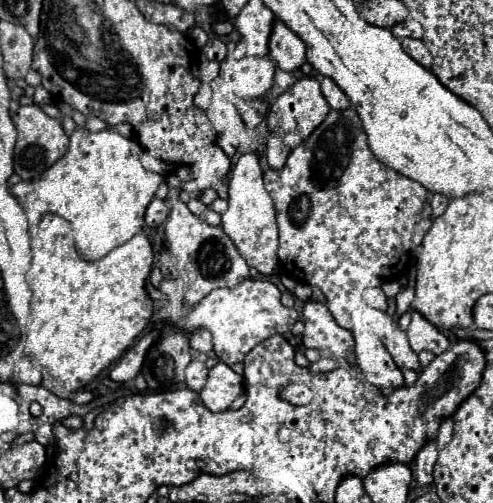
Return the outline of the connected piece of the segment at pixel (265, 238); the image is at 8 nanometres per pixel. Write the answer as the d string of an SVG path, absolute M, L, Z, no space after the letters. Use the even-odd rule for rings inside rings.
M253 153L241 155L231 169L229 207L221 215L221 219L223 219L223 231L231 237L231 241L237 245L239 253L245 257L245 261L251 267L255 267L263 275L282 274L277 270L279 235L275 225L275 203L267 193L267 189L263 187L263 169L259 167L259 161Z

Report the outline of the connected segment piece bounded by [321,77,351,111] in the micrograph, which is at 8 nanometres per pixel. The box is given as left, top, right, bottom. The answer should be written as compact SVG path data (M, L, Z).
M325 77L323 81L321 81L321 91L323 91L323 95L325 95L325 99L329 101L329 105L331 105L331 109L337 109L337 111L345 111L345 109L349 109L351 107L351 101L347 99L347 95L329 79L329 77Z

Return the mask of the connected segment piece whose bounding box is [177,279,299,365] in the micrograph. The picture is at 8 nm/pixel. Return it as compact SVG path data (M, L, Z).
M243 279L237 287L221 287L221 289L213 289L201 303L197 303L179 323L177 327L185 329L185 331L193 331L197 327L205 327L213 333L213 339L215 339L215 355L231 365L231 363L237 363L237 361L243 361L243 357L257 345L261 343L263 339L275 335L275 333L287 333L291 331L293 323L299 319L299 313L297 309L291 309L291 307L283 307L281 301L281 291L277 289L277 285L273 285L271 281L257 281L257 279Z

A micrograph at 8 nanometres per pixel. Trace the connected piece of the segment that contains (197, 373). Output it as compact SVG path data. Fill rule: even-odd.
M191 361L189 367L185 369L187 385L189 385L193 391L201 391L201 389L203 389L203 385L205 385L205 381L207 381L207 375L209 375L209 371L207 371L205 363L201 363L201 361Z

